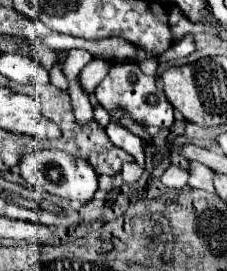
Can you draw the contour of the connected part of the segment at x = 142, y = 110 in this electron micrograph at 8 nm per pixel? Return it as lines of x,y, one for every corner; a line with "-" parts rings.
112,63
110,75
96,87
96,99
106,109
112,111
118,105
128,109
132,117
146,127
170,127
174,123
172,105
168,103
164,91
158,87
154,77
146,77
134,63

